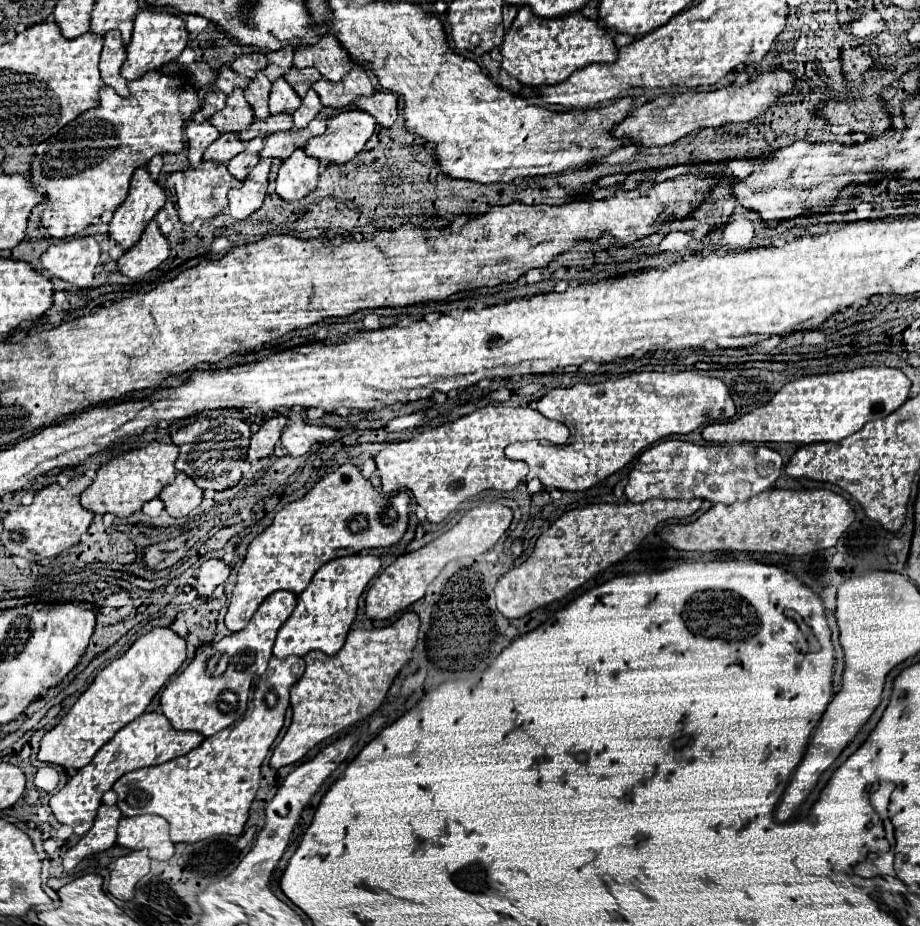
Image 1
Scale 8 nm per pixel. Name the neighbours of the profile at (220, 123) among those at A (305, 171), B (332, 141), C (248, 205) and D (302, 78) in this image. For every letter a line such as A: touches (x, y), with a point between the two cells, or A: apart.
A: apart
B: apart
C: apart
D: apart

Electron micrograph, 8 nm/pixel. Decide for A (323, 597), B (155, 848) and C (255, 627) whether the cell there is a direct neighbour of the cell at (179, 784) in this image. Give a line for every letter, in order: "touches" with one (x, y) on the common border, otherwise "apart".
A: touches (287, 657)
B: touches (159, 816)
C: touches (247, 704)

